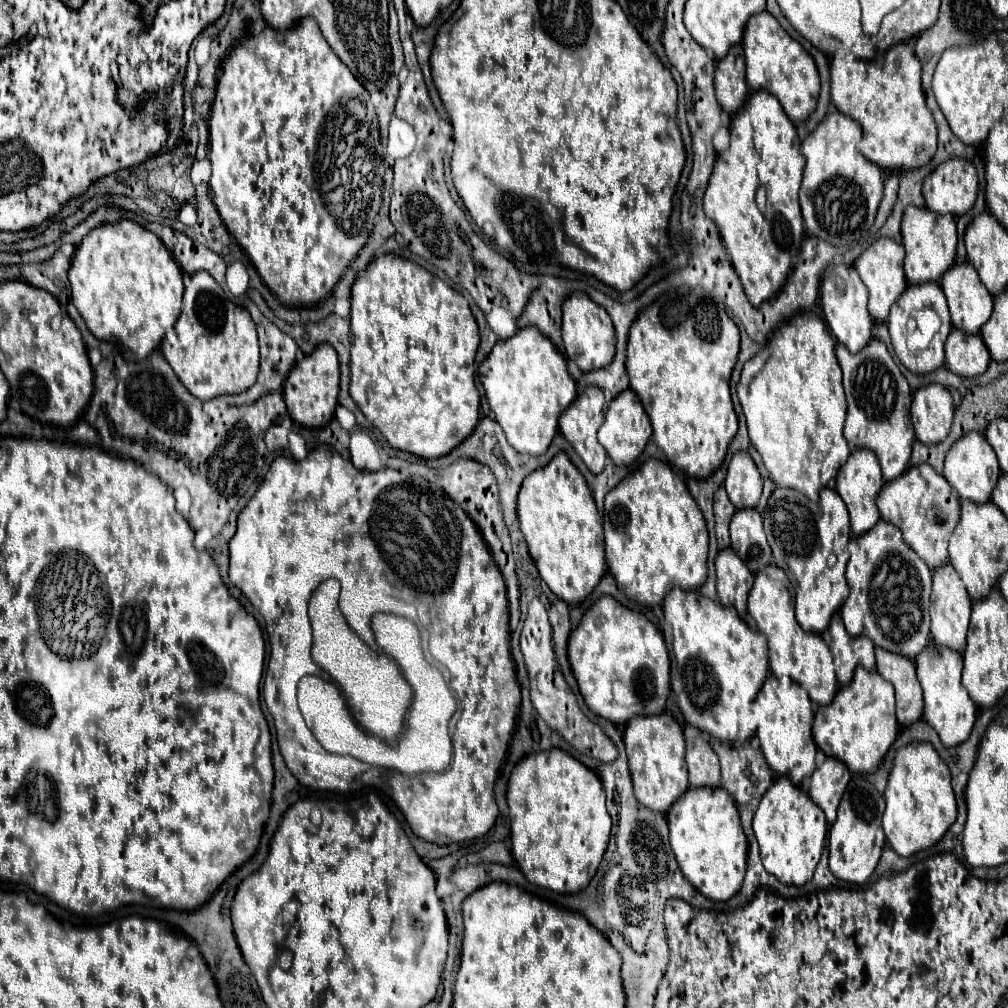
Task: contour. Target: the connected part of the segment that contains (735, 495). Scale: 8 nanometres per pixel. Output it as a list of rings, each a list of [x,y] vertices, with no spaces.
[[[746,452],[734,454],[728,476],[724,482],[724,488],[728,492],[730,502],[738,508],[756,508],[760,496],[762,496],[762,476],[754,464],[754,460]]]

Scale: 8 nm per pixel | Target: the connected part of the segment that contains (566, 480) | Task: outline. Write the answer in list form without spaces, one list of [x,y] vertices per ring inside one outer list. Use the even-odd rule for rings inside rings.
[[[564,452],[554,456],[548,466],[534,470],[530,476],[526,476],[518,494],[518,520],[530,556],[540,572],[540,578],[566,604],[582,602],[596,588],[600,578],[606,574],[604,532],[602,532],[602,516],[598,514],[590,488],[584,476],[576,470],[576,466],[570,462],[570,458]]]

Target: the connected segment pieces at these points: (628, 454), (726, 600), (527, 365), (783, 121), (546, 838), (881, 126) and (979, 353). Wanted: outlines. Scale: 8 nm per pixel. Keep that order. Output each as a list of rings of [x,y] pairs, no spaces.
[[[626,390],[626,392],[620,392],[608,406],[608,412],[606,412],[606,418],[604,418],[604,424],[598,432],[598,440],[600,444],[606,448],[610,460],[618,466],[628,466],[632,464],[644,450],[646,442],[650,440],[652,436],[652,426],[650,426],[650,418],[646,416],[644,408],[642,408],[642,402],[638,400],[638,396],[634,396],[632,390]]]
[[[732,548],[718,552],[716,558],[716,574],[718,574],[718,600],[722,606],[732,606],[740,614],[746,616],[746,600],[748,592],[754,584],[752,572],[742,564],[738,554]]]
[[[522,328],[512,338],[500,340],[478,370],[490,408],[508,442],[518,452],[544,454],[558,432],[560,414],[576,398],[576,382],[568,374],[564,356],[536,328]]]
[[[766,90],[752,92],[746,106],[732,116],[730,148],[718,154],[704,194],[704,212],[718,224],[732,266],[740,276],[744,292],[754,308],[782,290],[782,284],[792,272],[794,258],[800,252],[800,242],[804,238],[804,222],[798,204],[802,170],[804,156],[800,154],[800,140],[794,124],[788,120],[786,112],[782,112],[778,98],[768,94]]]
[[[550,748],[546,754],[540,752],[524,758],[514,768],[508,780],[506,798],[510,806],[512,856],[524,876],[532,884],[558,894],[576,894],[584,890],[602,862],[612,830],[612,818],[606,810],[606,794],[598,776],[564,750]]]
[[[896,44],[884,56],[868,62],[834,58],[830,64],[832,102],[862,124],[862,154],[890,170],[916,170],[926,166],[936,152],[936,122],[926,106],[920,82],[920,60],[910,44]]]
[[[952,330],[946,340],[946,366],[958,376],[980,376],[986,372],[990,354],[978,334]]]

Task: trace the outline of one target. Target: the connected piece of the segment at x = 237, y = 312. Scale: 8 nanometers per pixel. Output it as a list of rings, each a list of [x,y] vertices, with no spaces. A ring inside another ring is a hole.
[[[196,272],[186,282],[186,292],[184,287],[182,300],[178,304],[178,320],[174,322],[172,328],[168,328],[164,332],[164,338],[158,349],[168,360],[168,364],[174,368],[180,382],[200,400],[212,400],[212,398],[218,398],[224,394],[240,394],[246,388],[250,388],[250,384],[254,384],[254,380],[258,376],[260,356],[258,356],[256,324],[252,322],[250,314],[244,308],[240,308],[228,300],[224,290],[216,284],[216,280],[208,272]],[[194,330],[200,330],[200,344],[194,344],[194,338],[198,338],[198,332],[194,332]]]

